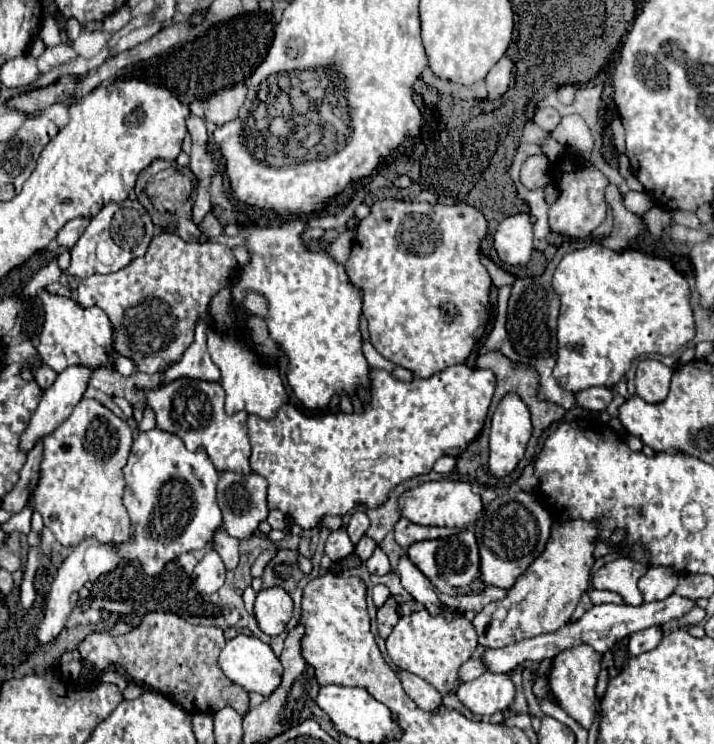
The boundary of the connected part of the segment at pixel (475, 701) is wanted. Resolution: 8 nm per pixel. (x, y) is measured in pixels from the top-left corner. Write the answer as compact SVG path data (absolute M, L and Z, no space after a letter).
M485 672L471 682L463 682L457 688L459 702L477 716L491 716L495 712L507 710L515 698L515 686L509 674Z

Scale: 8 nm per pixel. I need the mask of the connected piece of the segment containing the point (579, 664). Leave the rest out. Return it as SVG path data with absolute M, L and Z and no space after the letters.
M581 644L559 652L551 662L551 672L547 674L549 690L555 702L583 728L591 728L595 718L595 684L599 672L601 672L601 654L595 652L589 644Z

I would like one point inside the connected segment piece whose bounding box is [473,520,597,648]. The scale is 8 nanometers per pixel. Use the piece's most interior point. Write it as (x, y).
(543, 599)

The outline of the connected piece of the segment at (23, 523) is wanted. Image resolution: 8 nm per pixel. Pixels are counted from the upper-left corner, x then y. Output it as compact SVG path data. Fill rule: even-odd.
M27 504L19 514L15 514L15 516L11 516L5 524L1 524L1 528L3 528L3 532L5 534L9 534L11 530L17 530L17 528L21 528L21 532L23 534L29 534L29 522L31 522L31 514L33 514L33 504Z

